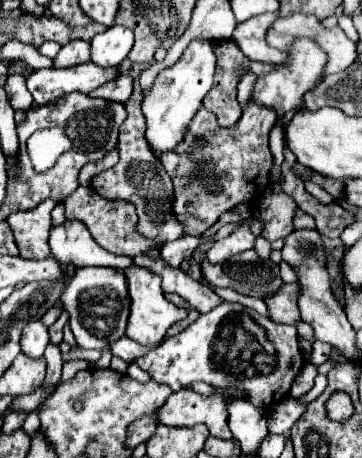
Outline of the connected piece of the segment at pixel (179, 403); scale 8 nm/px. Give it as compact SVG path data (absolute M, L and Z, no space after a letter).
M215 387L211 395L199 395L191 389L173 393L159 409L159 423L171 427L193 427L205 423L209 433L219 439L233 439L229 431L229 401L241 397L239 391Z

